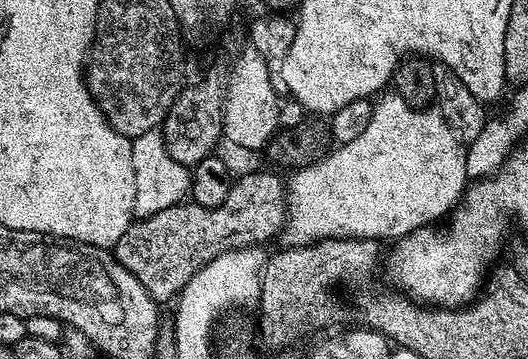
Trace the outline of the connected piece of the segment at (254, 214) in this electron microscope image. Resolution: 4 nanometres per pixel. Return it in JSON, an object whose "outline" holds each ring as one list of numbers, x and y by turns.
{"outline":[[254,171,243,179,235,178,231,182,228,201,219,207,201,207,193,201,183,201,155,215,135,218,120,241,114,243,112,254,116,261,120,261,120,265,124,265,124,269,128,269,128,273,132,273,132,277,136,277,136,281,140,281,140,285,144,285,155,303,165,305,169,299,177,300,189,278,225,251,243,247,257,248,265,245,269,239,277,240,286,226,287,210,288,187,284,179,270,171]]}

